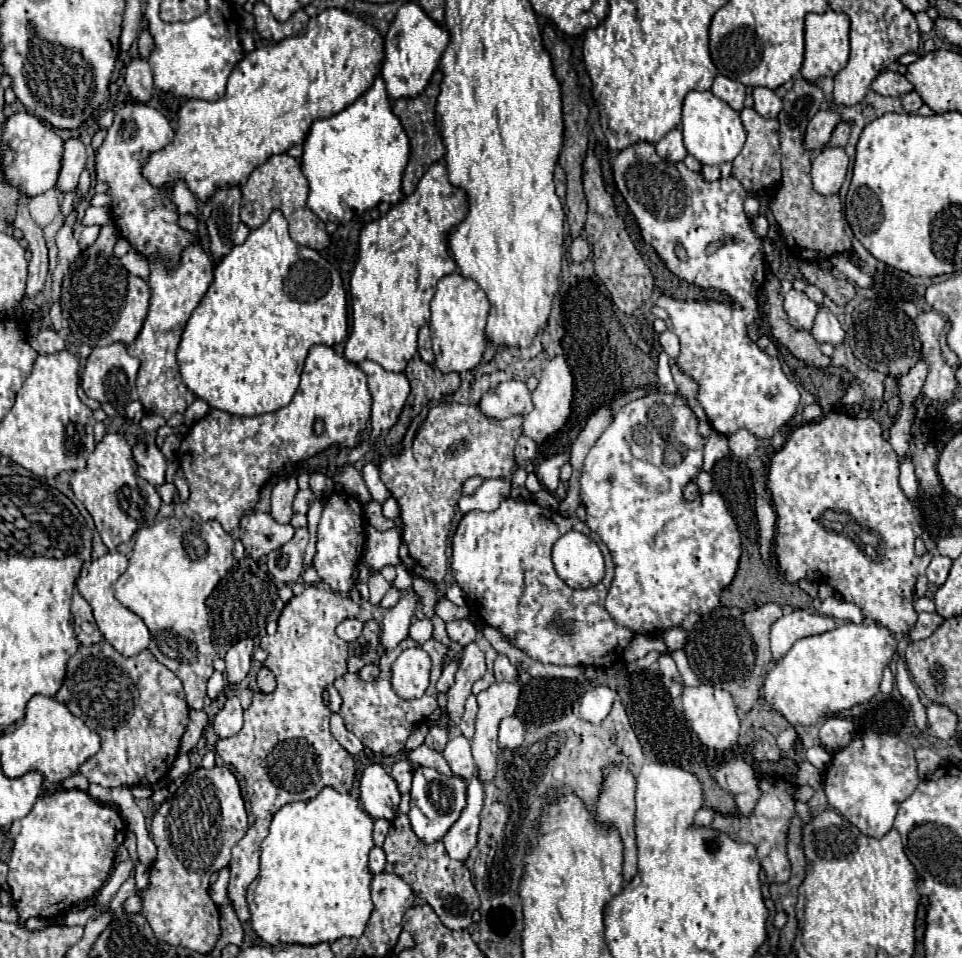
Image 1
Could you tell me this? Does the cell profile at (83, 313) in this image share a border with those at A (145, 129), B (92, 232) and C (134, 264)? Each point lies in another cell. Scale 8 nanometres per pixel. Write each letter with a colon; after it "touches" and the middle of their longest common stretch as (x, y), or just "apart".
A: touches (117, 229)
B: touches (95, 240)
C: touches (129, 271)

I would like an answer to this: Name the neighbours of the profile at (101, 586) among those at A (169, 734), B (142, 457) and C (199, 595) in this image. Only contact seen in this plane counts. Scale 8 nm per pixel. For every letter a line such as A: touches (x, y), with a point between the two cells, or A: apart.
A: touches (120, 651)
B: apart
C: touches (128, 607)

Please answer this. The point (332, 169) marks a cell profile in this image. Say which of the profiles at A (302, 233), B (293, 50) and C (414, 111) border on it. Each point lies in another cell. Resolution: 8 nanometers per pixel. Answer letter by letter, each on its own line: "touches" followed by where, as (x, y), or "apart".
A: touches (308, 193)
B: touches (338, 111)
C: touches (409, 144)

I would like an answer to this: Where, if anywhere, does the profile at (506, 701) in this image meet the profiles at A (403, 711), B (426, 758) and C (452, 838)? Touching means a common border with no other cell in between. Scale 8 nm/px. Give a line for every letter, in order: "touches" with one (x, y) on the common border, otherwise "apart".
A: apart
B: apart
C: touches (479, 778)

